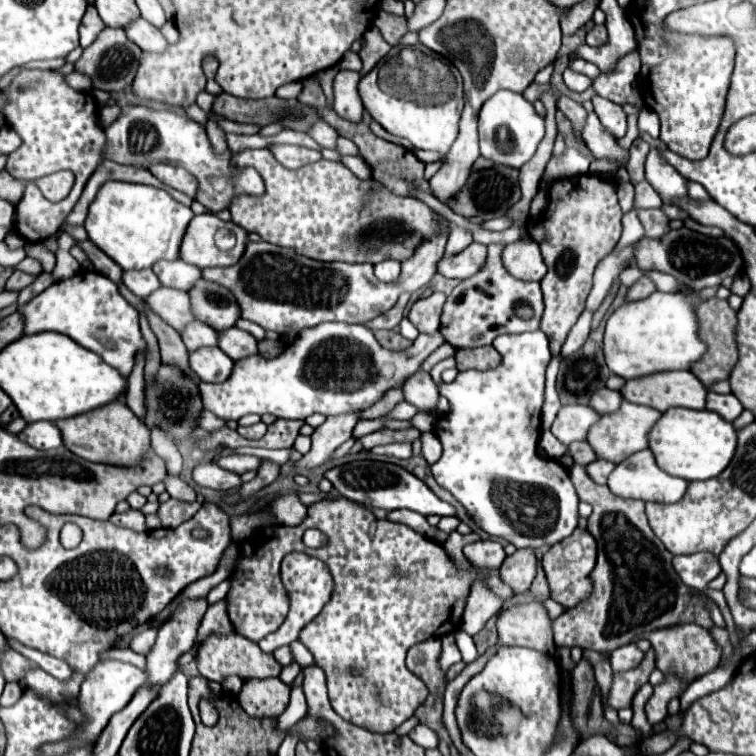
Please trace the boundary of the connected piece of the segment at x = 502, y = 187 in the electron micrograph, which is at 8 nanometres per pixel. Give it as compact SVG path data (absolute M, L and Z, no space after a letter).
M493 166L493 168L485 168L485 170L473 170L465 182L465 186L461 188L461 192L457 196L453 196L447 204L455 214L461 214L465 218L481 218L483 222L491 220L491 218L499 218L503 216L513 204L517 204L521 192L519 192L519 170L509 168L509 166Z

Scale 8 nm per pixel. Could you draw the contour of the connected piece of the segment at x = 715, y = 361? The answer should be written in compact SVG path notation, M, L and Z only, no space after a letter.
M709 298L709 300L701 302L697 314L701 318L701 338L705 338L705 342L709 342L709 350L707 350L705 358L701 362L697 362L697 366L693 366L693 374L697 372L697 378L701 378L701 382L705 386L709 386L717 380L729 378L733 366L737 364L737 340L735 340L737 338L737 312L729 306L727 300Z

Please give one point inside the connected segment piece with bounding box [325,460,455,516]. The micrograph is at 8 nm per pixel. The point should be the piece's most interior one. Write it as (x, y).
(374, 484)

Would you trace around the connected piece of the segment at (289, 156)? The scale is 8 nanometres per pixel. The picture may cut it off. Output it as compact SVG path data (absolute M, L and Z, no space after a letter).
M281 144L281 146L269 146L269 150L287 168L301 168L301 166L305 166L309 162L317 162L321 158L321 152L301 148L301 146L285 146L285 144Z

